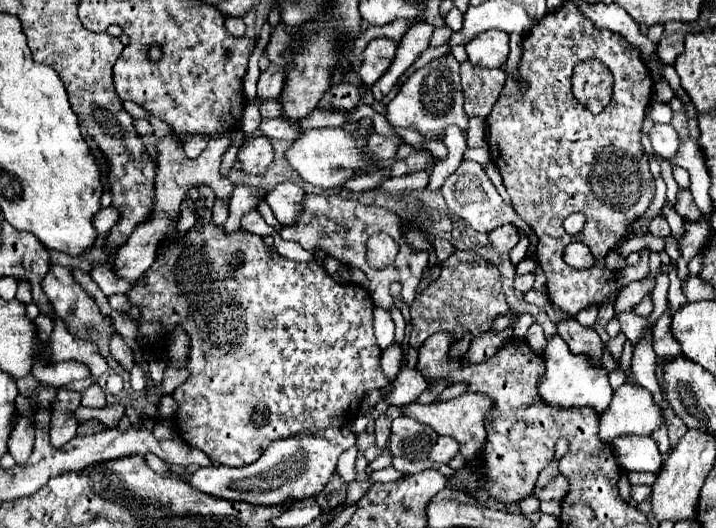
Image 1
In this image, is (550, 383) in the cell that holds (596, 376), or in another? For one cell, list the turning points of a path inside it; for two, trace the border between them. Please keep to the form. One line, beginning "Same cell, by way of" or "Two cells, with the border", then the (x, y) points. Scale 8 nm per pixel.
Same cell, by way of (573, 376)

